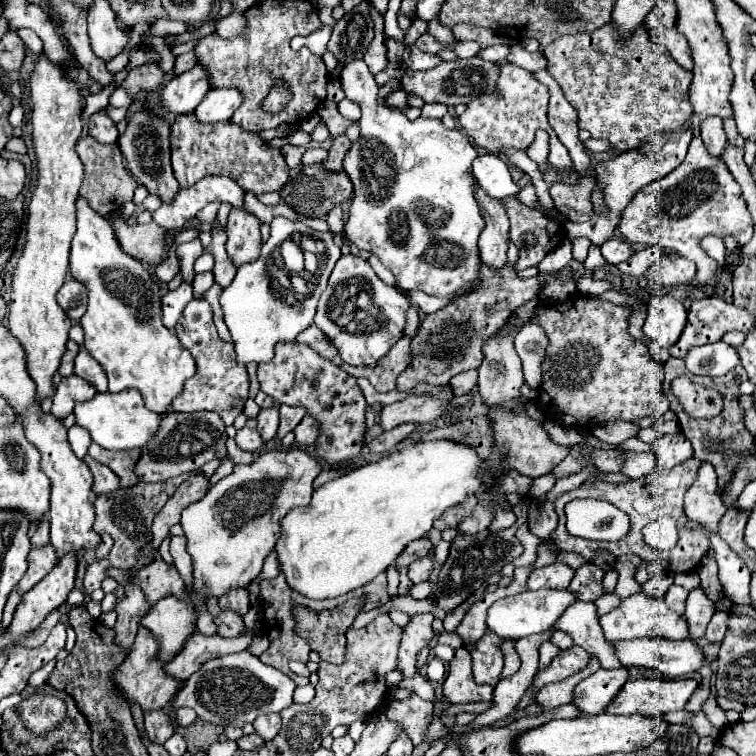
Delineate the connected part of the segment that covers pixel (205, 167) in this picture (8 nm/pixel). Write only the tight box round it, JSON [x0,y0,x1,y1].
[171,114,289,196]

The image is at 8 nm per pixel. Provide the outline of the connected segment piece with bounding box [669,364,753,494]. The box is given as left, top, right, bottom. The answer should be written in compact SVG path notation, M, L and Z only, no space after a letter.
M737 364L729 374L721 376L721 378L707 378L707 376L691 376L693 382L697 384L703 384L703 386L713 386L717 390L721 390L723 394L723 400L725 400L725 408L723 412L717 416L717 418L711 418L711 420L691 420L681 408L679 408L679 400L673 396L671 402L669 402L669 408L675 412L677 420L679 420L679 428L683 432L683 436L693 444L693 450L695 450L695 456L697 458L705 458L717 472L719 476L719 494L723 492L725 484L729 482L731 478L731 472L733 472L733 466L731 466L731 458L739 458L739 452L751 452L753 450L753 436L745 430L745 422L743 422L743 412L739 408L739 384L747 380L747 374L745 374L745 368L741 364Z

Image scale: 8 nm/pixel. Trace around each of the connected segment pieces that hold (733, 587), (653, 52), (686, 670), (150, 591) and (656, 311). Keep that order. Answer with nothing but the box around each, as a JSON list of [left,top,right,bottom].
[[707,532,751,606],[543,24,693,152],[613,638,705,678],[135,560,185,604],[643,294,687,346]]

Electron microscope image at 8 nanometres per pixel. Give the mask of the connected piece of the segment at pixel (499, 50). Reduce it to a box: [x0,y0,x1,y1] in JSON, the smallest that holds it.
[479,44,509,62]

